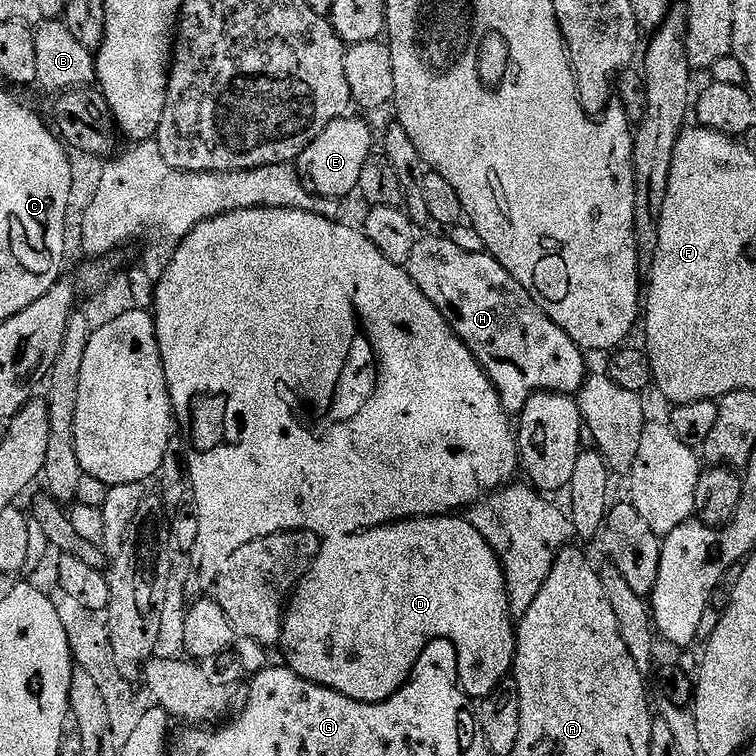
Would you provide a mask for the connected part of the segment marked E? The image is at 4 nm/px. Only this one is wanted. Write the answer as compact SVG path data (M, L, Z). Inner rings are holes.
M341 118L330 122L310 146L301 154L298 171L306 181L309 189L321 198L327 196L348 196L355 193L360 186L360 175L364 163L373 155L372 132L360 120Z

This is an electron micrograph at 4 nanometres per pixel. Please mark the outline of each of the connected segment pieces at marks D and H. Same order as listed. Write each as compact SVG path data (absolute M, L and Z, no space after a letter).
M460 514L418 516L383 524L377 528L368 528L365 532L356 532L353 536L325 539L321 543L314 566L310 566L310 570L300 579L296 591L292 593L286 605L283 622L284 631L280 633L279 643L279 647L284 648L283 663L302 679L321 684L323 688L333 688L346 698L363 704L380 704L404 687L412 678L416 660L424 653L424 646L431 640L447 638L454 645L458 654L458 683L470 698L486 697L500 684L505 683L513 671L516 658L516 629L512 611L508 608L508 587L504 581L504 568L492 547L486 542L486 538L482 538L482 534L478 534L471 522Z
M440 236L417 239L414 254L406 265L409 278L426 294L428 301L446 318L454 334L474 354L482 370L496 387L498 398L509 414L518 414L535 392L579 393L580 387L590 375L584 365L585 353L573 342L570 334L557 326L522 285L507 272L487 251L467 252L452 240Z

